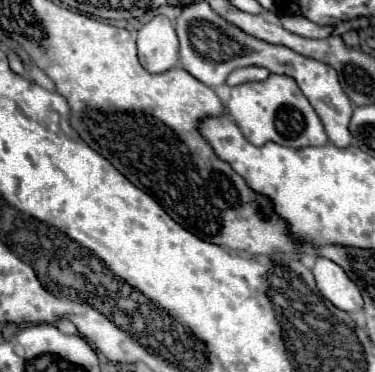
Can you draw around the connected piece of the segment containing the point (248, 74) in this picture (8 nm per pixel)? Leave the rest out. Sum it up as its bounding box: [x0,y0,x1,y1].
[228,65,270,85]

